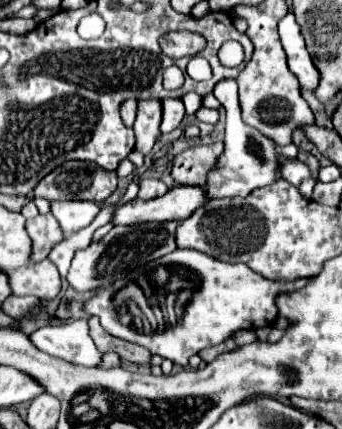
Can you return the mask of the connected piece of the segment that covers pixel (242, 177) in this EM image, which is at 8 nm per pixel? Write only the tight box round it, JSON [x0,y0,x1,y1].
[206,78,298,198]

